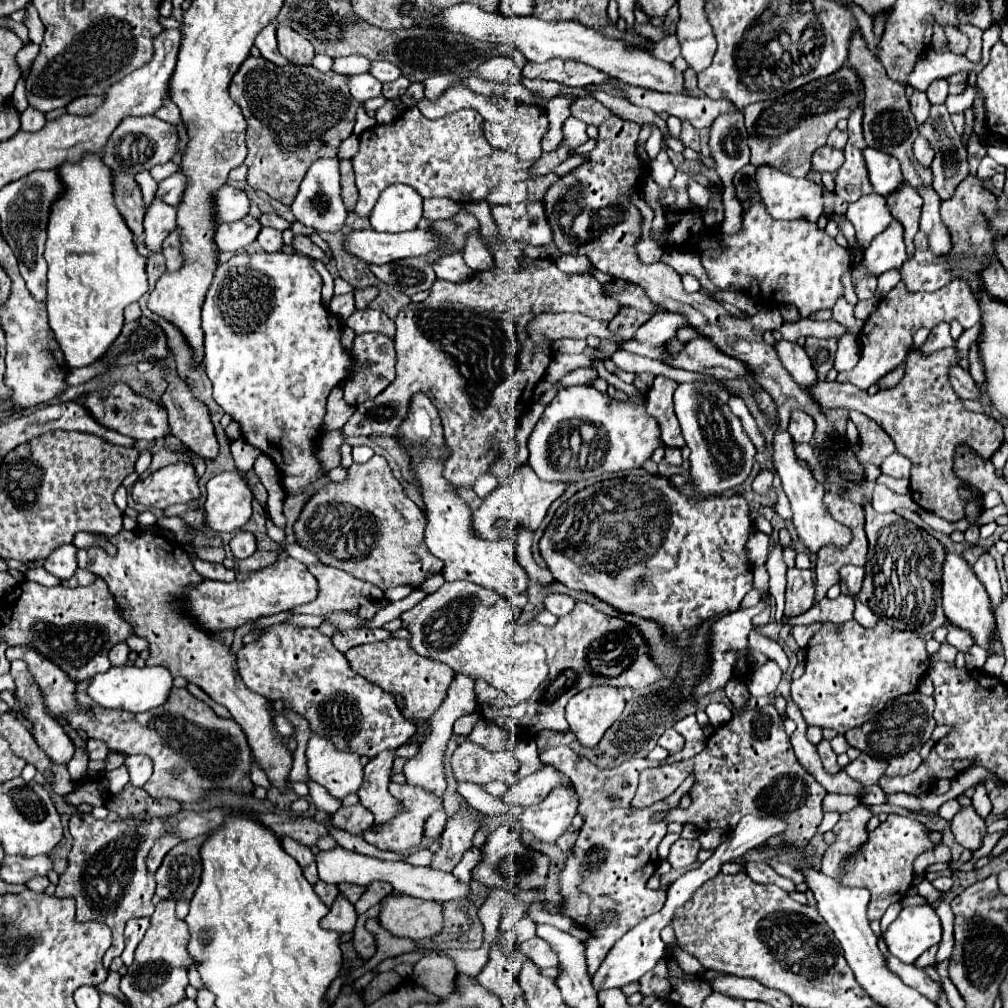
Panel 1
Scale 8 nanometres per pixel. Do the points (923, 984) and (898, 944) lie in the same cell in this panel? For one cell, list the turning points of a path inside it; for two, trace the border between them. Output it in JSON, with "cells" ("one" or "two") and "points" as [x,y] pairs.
{"cells":"two","points":[[889,951],[893,956],[895,956],[895,958],[898,958],[901,962],[904,962],[905,964],[915,963]]}

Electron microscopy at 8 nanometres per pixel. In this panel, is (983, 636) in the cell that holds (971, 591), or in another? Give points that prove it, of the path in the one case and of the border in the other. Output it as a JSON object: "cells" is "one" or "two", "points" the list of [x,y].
{"cells":"one","points":[[973,625]]}

